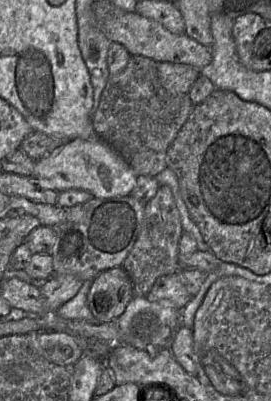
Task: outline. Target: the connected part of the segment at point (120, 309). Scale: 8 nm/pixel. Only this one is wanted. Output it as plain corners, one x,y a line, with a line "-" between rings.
123,267
99,273
92,281
86,303
94,318
112,321
125,311
134,296
133,285

